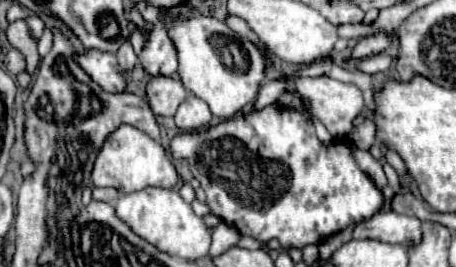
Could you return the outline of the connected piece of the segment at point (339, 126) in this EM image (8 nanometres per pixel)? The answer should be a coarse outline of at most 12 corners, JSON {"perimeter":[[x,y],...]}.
{"perimeter":[[329,76],[297,78],[295,90],[331,136],[363,114],[363,92]]}

